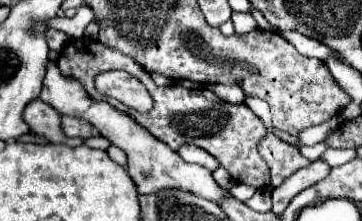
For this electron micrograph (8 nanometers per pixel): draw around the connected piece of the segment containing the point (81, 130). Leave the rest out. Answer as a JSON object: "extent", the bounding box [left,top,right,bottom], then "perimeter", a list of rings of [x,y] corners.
{"extent":[61,116,99,138],"perimeter":[[[61,116],[61,130],[69,138],[73,138],[73,136],[81,136],[81,138],[99,136],[99,130],[93,128],[89,122],[79,120],[79,118],[71,118],[71,116]]]}

